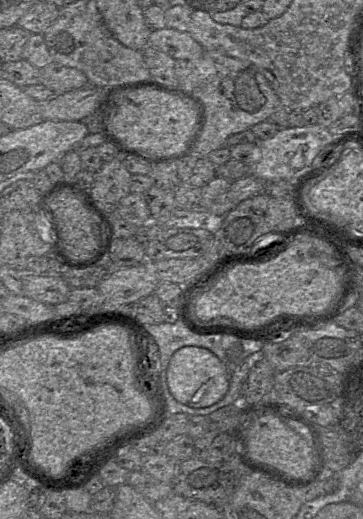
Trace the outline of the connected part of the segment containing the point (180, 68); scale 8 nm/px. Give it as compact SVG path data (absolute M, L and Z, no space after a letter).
M204 51L197 59L176 61L176 76L176 87L196 98L204 108L204 126L193 149L198 156L208 156L223 147L228 137L267 121L281 107L278 95L260 68L224 51Z

